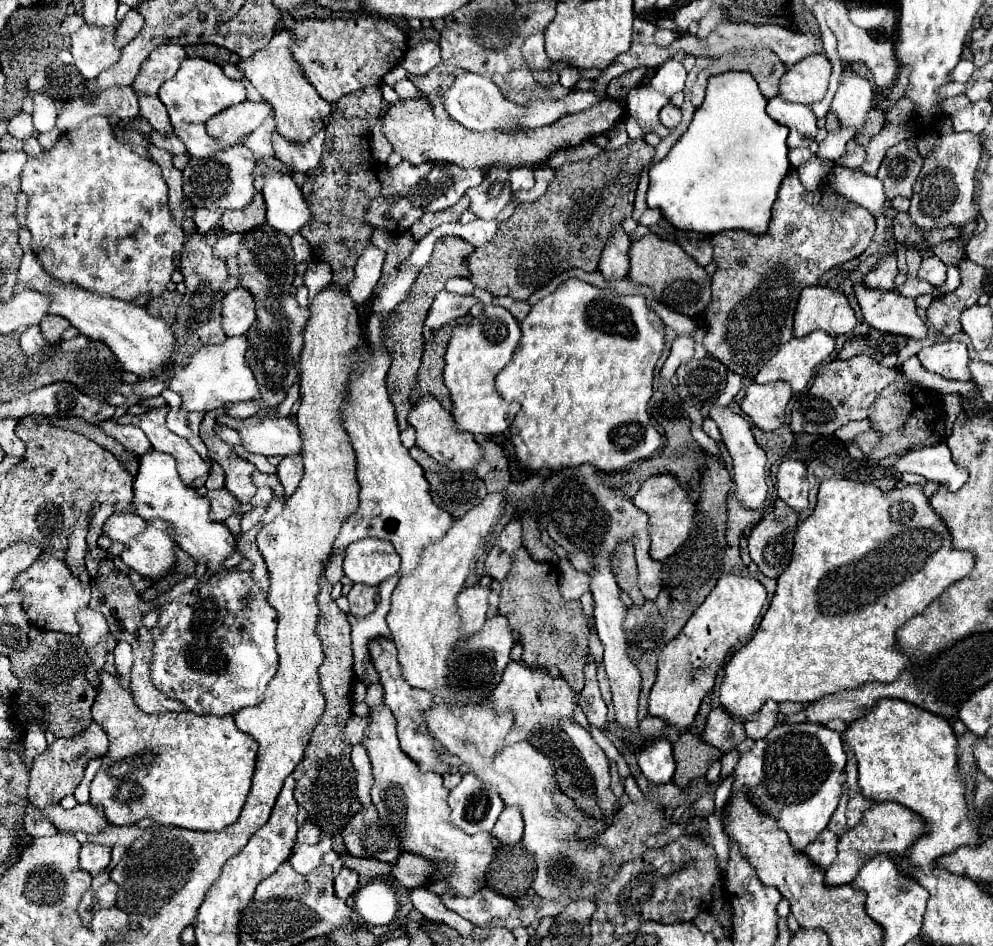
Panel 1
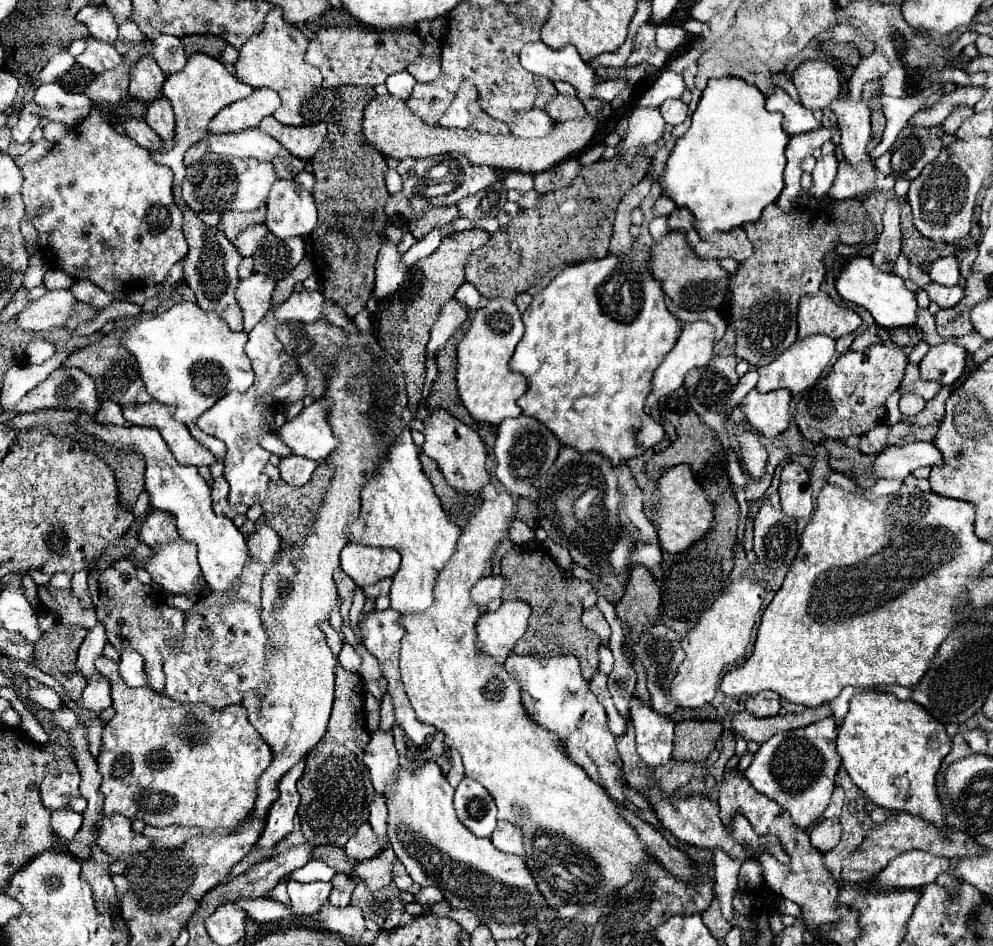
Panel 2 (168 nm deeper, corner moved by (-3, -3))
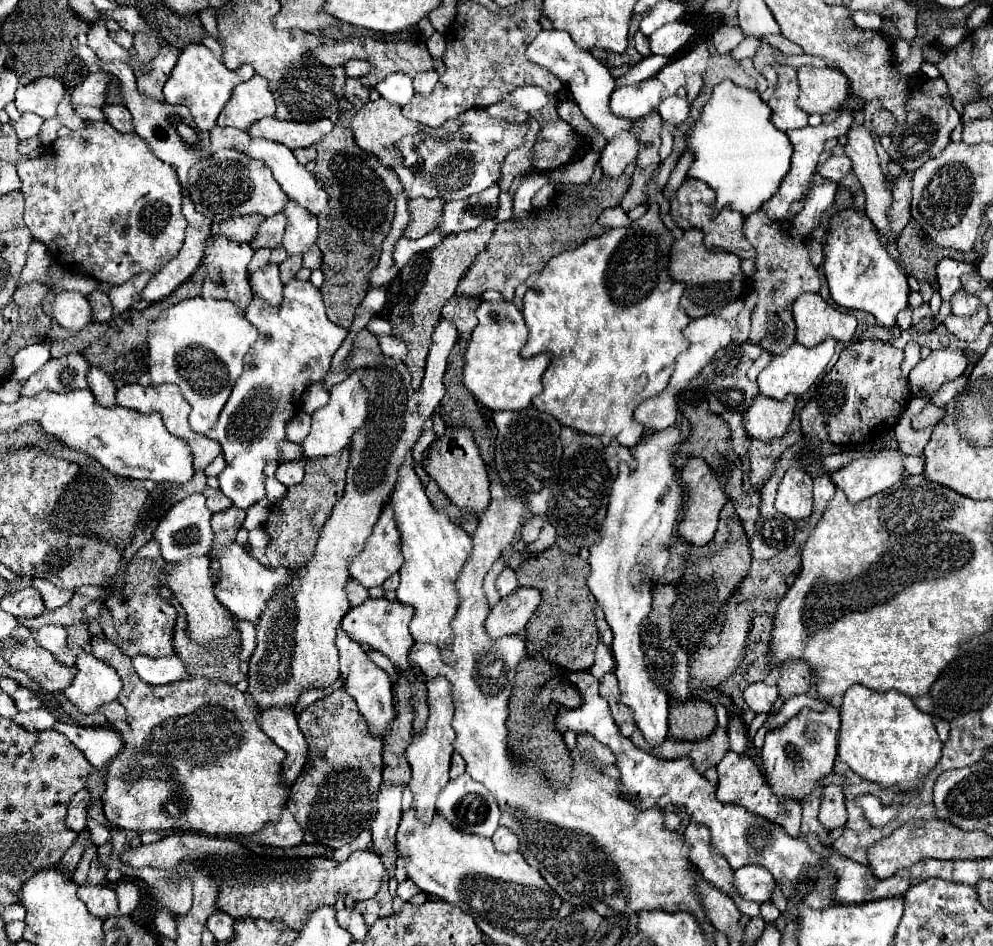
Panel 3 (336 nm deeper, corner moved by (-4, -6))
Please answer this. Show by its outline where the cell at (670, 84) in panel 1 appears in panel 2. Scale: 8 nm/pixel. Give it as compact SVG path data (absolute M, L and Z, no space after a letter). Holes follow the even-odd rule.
M663 71L657 81L637 99L635 107L661 107L665 99L679 99L685 89L683 77L673 71Z

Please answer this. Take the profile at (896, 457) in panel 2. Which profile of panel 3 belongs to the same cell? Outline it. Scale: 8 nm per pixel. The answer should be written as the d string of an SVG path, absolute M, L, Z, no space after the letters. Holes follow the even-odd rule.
M882 450L872 458L858 458L830 478L850 502L860 502L880 494L902 480L906 454L900 450Z

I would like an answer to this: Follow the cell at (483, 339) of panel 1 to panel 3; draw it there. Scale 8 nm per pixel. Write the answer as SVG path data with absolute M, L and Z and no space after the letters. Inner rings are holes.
M482 302L476 310L476 318L478 326L474 328L464 354L464 386L476 402L492 412L528 408L530 400L542 392L540 378L548 366L548 354L520 358L520 348L526 342L528 328L522 312L512 302Z

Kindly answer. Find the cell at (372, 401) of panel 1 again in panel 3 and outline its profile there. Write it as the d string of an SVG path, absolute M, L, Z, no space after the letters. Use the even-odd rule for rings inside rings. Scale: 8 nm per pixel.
M410 452L400 466L398 482L388 498L388 504L394 508L394 522L400 530L404 556L396 596L398 602L404 602L406 606L414 608L410 634L416 642L444 644L452 638L450 620L454 618L458 608L458 592L454 588L454 582L472 550L472 538L460 526L452 524L446 514L438 514L432 502L428 502L420 478L416 478Z

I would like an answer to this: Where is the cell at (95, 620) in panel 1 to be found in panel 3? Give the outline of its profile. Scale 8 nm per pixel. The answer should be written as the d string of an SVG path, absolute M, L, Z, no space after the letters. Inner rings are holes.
M80 652L78 654L78 660L76 660L76 668L78 668L78 674L74 678L74 682L64 690L64 696L84 714L92 714L96 708L116 700L118 692L122 690L122 682L116 674L116 670L100 660L96 660L90 652Z

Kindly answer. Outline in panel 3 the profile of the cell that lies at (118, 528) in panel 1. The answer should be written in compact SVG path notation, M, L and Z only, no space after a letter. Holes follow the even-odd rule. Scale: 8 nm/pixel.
M192 494L186 500L174 504L154 530L154 540L160 544L162 558L166 562L178 562L188 556L206 556L214 540L214 532L210 528L210 516L212 512L206 508L206 498L202 494Z

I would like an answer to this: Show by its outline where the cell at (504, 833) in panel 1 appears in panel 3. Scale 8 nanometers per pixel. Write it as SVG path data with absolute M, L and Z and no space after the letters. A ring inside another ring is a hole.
M500 826L500 828L494 832L492 840L494 840L496 850L500 850L500 852L516 852L516 850L518 850L518 838L516 838L516 834L512 834L508 828L502 828L502 826Z

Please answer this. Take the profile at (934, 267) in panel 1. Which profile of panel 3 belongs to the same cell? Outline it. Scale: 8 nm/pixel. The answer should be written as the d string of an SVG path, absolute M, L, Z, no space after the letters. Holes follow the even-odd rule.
M944 258L938 262L936 266L936 276L938 276L938 288L940 288L940 294L942 294L942 308L940 308L940 314L936 316L936 320L944 320L944 316L950 314L950 296L962 288L962 282L960 282L960 276L970 272L974 268L974 264L968 264L968 262L960 262L960 260L952 260L952 258Z

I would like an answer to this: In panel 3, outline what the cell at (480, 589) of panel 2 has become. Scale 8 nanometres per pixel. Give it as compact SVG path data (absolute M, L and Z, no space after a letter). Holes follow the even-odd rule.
M504 568L504 570L500 572L500 576L496 578L496 590L500 592L500 596L508 596L508 594L512 594L516 588L518 588L518 580L516 580L514 570Z

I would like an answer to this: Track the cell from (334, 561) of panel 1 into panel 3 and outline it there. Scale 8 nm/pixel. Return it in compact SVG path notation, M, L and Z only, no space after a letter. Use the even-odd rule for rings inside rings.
M350 580L346 582L346 594L348 594L348 600L350 600L350 606L360 606L366 598L368 598L368 590L364 586L360 586L356 580Z

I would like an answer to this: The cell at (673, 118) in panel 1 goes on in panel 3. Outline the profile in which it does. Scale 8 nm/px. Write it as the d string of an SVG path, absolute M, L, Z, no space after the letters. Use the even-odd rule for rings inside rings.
M678 96L664 98L660 102L660 106L658 106L658 114L662 116L662 120L672 124L672 126L680 126L688 118L688 110L690 110L688 100L686 98L678 98Z

